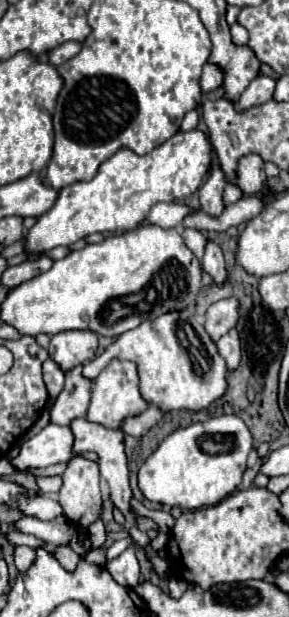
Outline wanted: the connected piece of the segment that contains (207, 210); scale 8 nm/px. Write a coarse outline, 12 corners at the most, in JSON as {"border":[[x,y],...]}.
{"border":[[214,158],[200,186],[200,210],[210,218],[224,212],[224,172]]}

